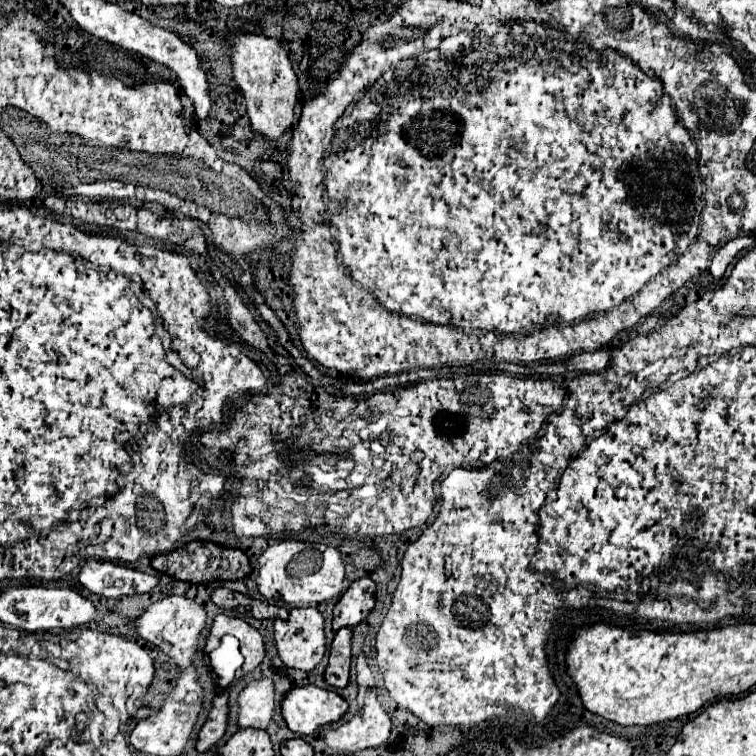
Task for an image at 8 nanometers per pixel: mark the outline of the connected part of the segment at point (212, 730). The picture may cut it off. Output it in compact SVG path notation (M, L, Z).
M223 691L213 701L213 709L209 713L209 719L203 725L203 729L199 731L197 751L205 753L205 751L209 751L211 747L215 747L221 741L221 737L223 737L223 733L227 729L227 719L229 719L229 691Z

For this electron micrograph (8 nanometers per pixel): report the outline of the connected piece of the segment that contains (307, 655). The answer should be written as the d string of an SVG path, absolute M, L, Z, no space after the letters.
M315 607L291 609L287 621L275 619L275 643L287 667L311 671L325 655L323 615Z

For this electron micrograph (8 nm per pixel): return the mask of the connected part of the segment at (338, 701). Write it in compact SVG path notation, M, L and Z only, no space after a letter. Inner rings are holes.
M315 685L295 687L283 699L283 717L297 735L313 735L319 727L337 723L347 709L349 705L341 695Z

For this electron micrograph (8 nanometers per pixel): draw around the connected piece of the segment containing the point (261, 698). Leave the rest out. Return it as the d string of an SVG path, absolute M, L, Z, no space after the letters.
M261 679L249 683L239 695L239 727L267 729L275 711L275 683Z

